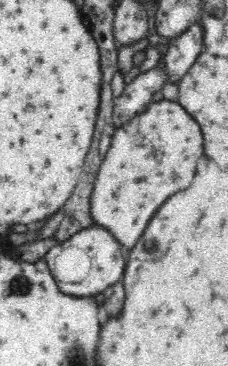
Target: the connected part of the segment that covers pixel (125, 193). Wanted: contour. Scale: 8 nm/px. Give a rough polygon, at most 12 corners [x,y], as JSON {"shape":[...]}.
{"shape":[[169,100],[123,124],[91,218],[133,248],[203,156]]}

